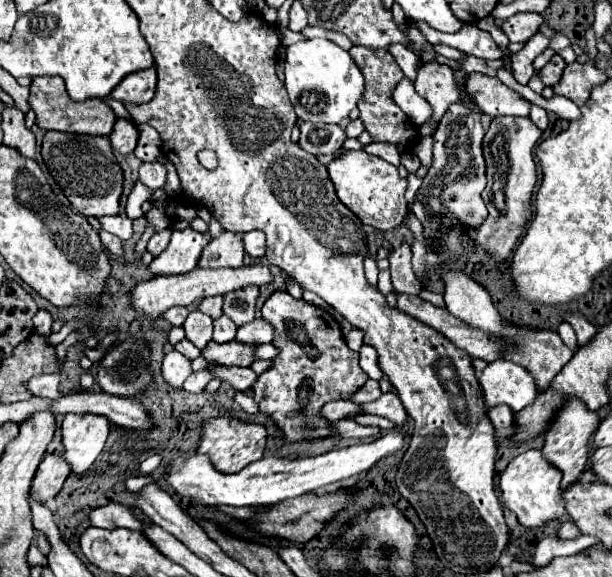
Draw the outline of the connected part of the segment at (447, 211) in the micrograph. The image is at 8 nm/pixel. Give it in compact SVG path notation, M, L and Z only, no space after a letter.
M457 101L449 107L433 133L433 165L423 177L423 185L413 201L413 213L427 231L459 223L479 227L485 219L485 203L481 201L481 191L485 189L485 161L481 153L485 127L481 119L483 115L479 111Z

